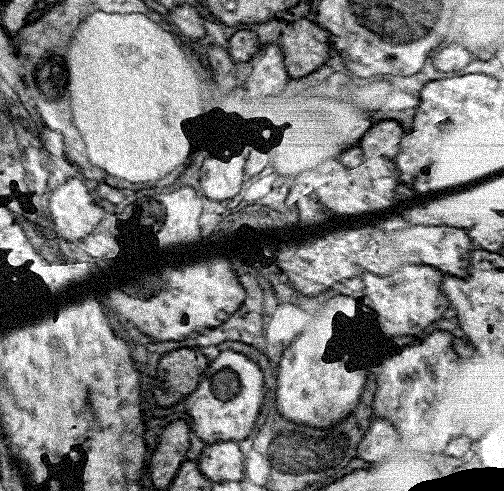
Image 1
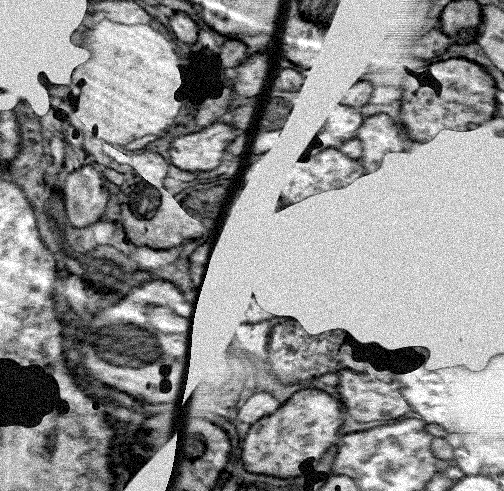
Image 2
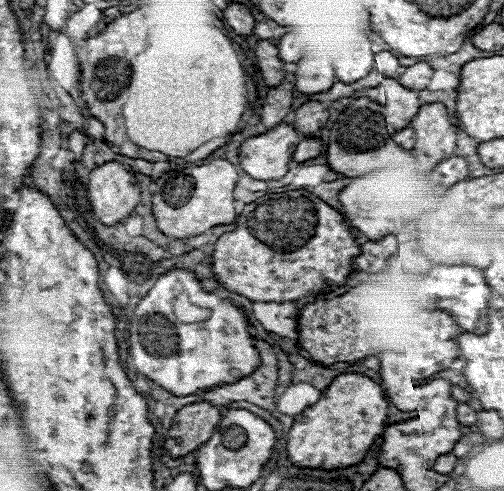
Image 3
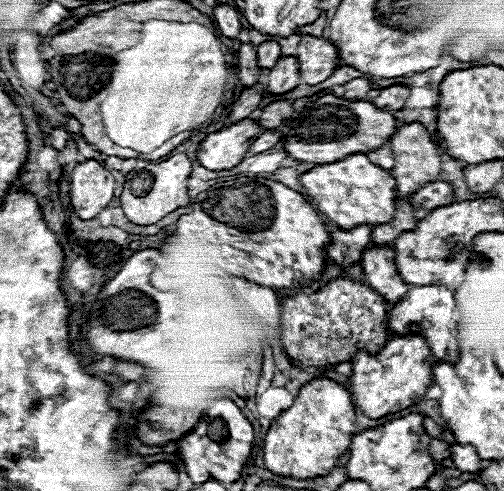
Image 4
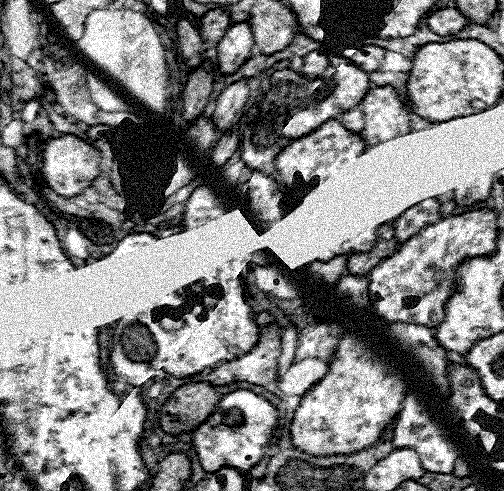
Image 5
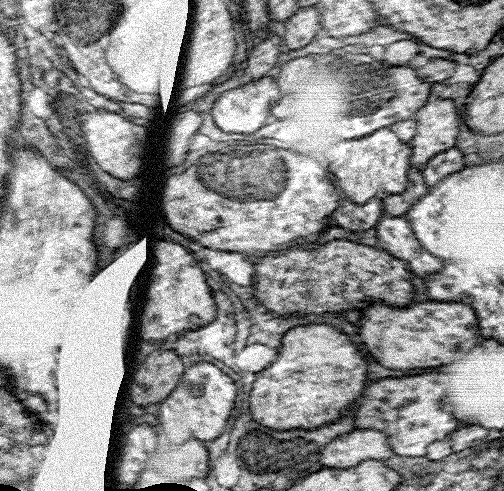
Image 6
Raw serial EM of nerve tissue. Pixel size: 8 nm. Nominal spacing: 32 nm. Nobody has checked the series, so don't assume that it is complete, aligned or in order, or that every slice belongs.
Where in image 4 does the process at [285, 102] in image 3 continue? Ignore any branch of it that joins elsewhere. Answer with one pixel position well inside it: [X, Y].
[250, 98]

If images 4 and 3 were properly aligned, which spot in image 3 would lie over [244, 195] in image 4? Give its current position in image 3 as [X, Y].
[289, 211]

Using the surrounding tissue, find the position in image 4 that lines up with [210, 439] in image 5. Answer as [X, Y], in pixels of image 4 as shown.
[196, 451]

